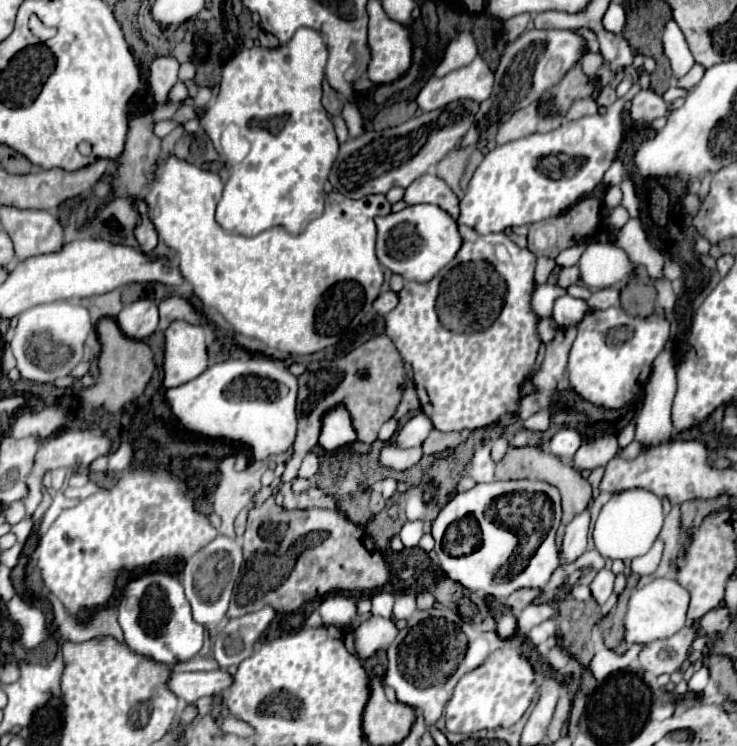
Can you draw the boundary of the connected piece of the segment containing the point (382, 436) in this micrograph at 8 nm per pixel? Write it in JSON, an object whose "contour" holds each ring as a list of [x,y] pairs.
{"contour":[[[391,418],[383,424],[379,431],[378,440],[388,442],[398,429],[398,422],[396,419]]]}

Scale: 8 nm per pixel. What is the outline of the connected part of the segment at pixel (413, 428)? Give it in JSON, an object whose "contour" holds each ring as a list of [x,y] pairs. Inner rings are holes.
{"contour":[[[418,414],[412,420],[404,424],[404,428],[398,432],[396,444],[400,448],[412,448],[412,446],[422,446],[424,440],[432,432],[432,420],[426,414]]]}

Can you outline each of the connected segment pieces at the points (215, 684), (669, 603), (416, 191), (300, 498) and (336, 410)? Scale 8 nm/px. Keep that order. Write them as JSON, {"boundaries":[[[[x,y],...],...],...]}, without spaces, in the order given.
{"boundaries":[[[[210,670],[210,672],[172,672],[170,674],[170,690],[182,702],[194,702],[200,696],[210,694],[224,694],[234,684],[234,676],[224,670]]],[[[656,578],[644,588],[634,590],[628,602],[628,612],[626,612],[626,642],[648,644],[658,638],[674,636],[686,624],[688,602],[690,602],[688,590],[678,586],[678,582],[674,582],[672,578]]],[[[422,174],[404,192],[406,204],[438,204],[452,216],[458,216],[458,198],[450,186],[434,174]]],[[[310,488],[308,492],[302,492],[296,496],[296,508],[330,508],[330,510],[340,510],[338,502],[330,498],[328,494],[322,494],[318,488]]],[[[336,404],[322,416],[322,430],[320,430],[320,446],[324,450],[336,450],[348,444],[354,444],[358,436],[354,434],[354,424],[350,422],[350,412],[346,406]]]]}

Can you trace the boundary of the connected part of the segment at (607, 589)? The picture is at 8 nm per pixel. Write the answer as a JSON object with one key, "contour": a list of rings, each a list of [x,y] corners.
{"contour":[[[604,568],[604,570],[600,570],[598,574],[596,574],[596,578],[594,578],[594,582],[592,582],[592,594],[594,594],[594,598],[596,598],[596,602],[598,604],[604,604],[608,598],[610,598],[610,594],[612,594],[612,588],[614,588],[614,572],[610,570],[610,568]]]}

